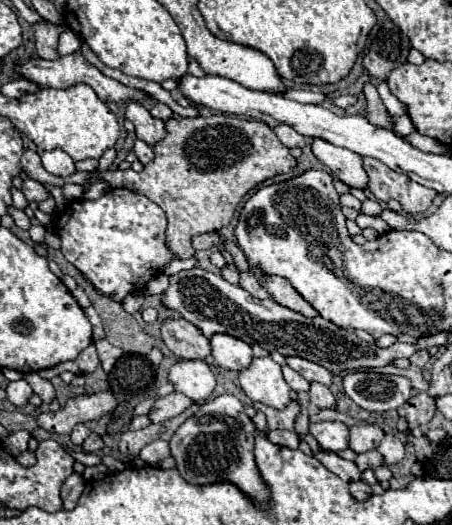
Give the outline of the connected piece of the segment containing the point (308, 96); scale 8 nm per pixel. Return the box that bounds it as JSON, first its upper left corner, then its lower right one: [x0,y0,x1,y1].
[280,89,326,105]

